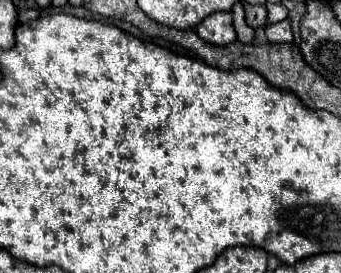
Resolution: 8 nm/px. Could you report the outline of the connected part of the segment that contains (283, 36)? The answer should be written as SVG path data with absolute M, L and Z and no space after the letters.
M282 20L278 24L272 24L266 28L266 36L268 42L292 42L292 28L290 28L290 20Z

